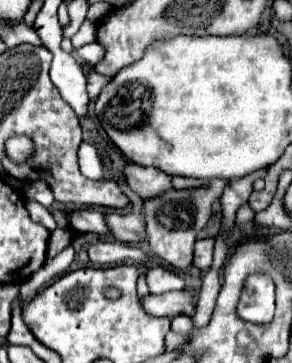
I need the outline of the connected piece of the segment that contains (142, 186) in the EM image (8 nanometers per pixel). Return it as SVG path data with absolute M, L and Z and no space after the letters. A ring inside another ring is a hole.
M130 161L122 167L122 173L130 189L134 189L140 195L140 199L150 199L152 195L160 195L160 191L166 191L168 187L172 187L170 175L166 175L156 167L144 167Z

